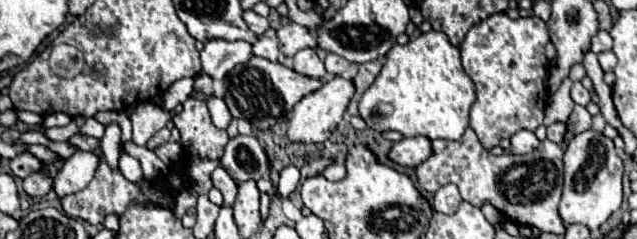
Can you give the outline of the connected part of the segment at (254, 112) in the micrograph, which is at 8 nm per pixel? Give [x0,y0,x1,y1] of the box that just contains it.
[225,57,323,129]

